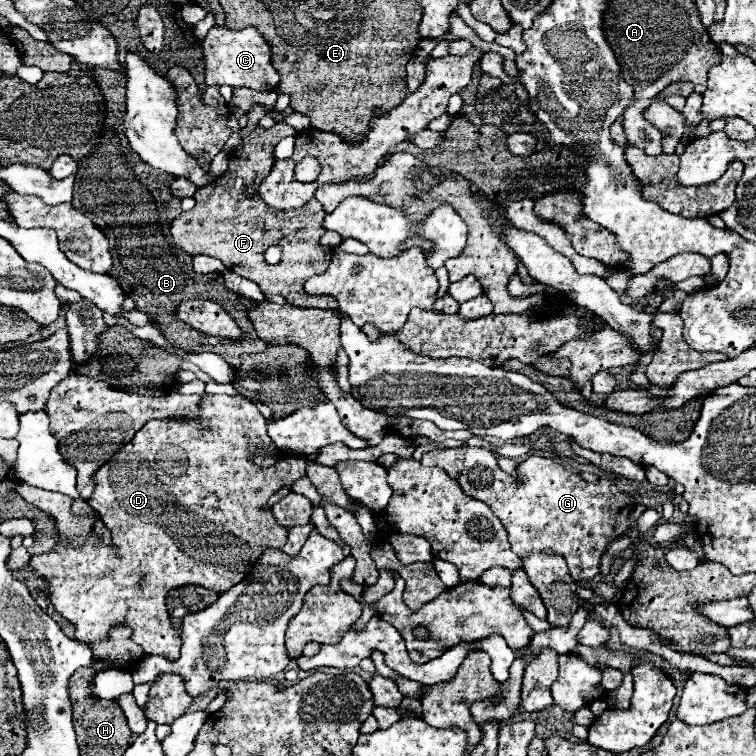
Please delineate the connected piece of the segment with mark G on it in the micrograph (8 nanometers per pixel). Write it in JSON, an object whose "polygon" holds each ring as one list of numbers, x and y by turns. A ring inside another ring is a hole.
{"polygon":[[454,447,454,449,436,449,422,457,422,465,428,467,440,467,444,469,452,479,458,481,462,491,470,497,476,497,478,501,486,503,496,517,502,521,502,525,508,531,508,541,512,545,512,551,518,557,524,557,526,553,556,553,562,555,568,563,570,575,574,581,588,581,594,579,600,573,600,559,610,549,610,543,618,537,624,537,630,529,638,529,642,535,654,527,660,519,660,513,650,509,648,517,644,521,632,519,634,499,628,493,622,493,614,487,614,483,608,477,600,477,596,483,586,483,576,473,566,471,562,465,558,465,550,457,530,455,523,464,518,465,518,479,502,471,496,463,496,457,488,449,476,449,476,447]]}

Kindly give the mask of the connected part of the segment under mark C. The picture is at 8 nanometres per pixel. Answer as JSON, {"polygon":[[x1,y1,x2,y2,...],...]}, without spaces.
{"polygon":[[212,27,202,41,202,53,206,85,248,87,265,91,276,88,280,81,278,71,270,63,270,45,264,41,258,29,246,27,242,31,230,31,226,27]]}

